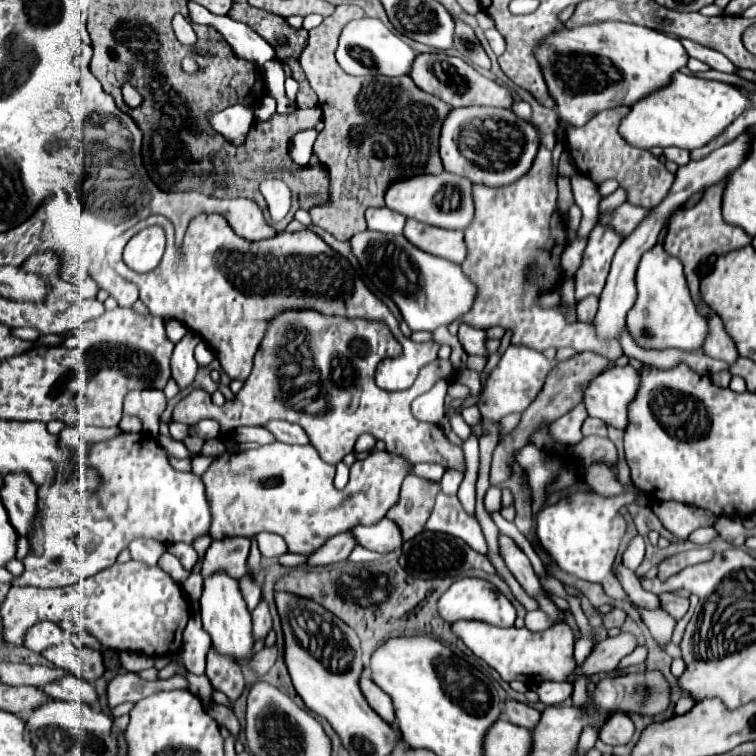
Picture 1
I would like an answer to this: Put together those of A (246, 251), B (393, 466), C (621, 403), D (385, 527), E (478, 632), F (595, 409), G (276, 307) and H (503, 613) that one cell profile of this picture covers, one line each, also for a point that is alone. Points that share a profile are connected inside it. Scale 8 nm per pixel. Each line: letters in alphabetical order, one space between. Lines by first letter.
A G
B
C F
D
E
H

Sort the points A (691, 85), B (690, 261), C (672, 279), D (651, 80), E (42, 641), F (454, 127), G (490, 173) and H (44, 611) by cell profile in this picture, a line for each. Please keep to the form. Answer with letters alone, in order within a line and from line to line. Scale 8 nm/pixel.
A
B
C
D
E
F G
H

